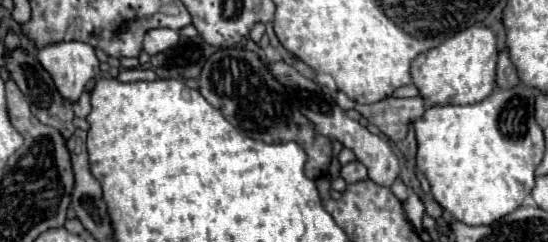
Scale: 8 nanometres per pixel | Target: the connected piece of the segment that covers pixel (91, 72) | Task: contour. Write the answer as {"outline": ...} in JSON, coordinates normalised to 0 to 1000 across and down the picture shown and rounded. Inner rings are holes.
{"outline":[[[108,174],[68,215],[68,248],[93,306],[108,388],[141,421],[162,331],[181,306],[181,248],[170,190],[151,174]]]}

